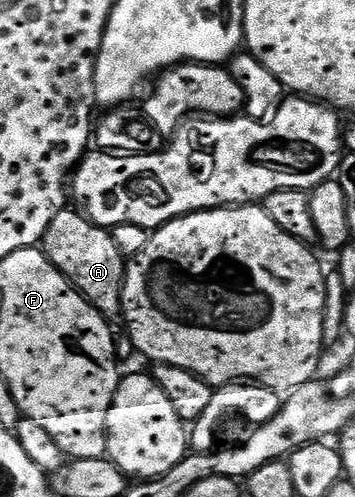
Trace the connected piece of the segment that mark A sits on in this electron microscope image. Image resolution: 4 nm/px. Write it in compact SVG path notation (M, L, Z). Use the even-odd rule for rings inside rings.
M64 209L53 217L41 250L53 264L74 285L77 290L98 309L108 323L120 322L123 313L123 273L125 257L113 245L113 237L106 227L98 227L78 209Z

